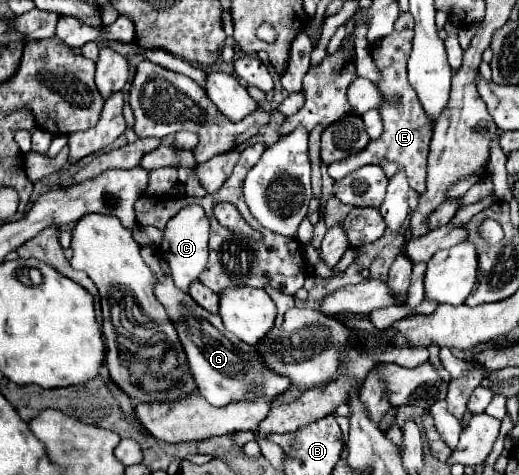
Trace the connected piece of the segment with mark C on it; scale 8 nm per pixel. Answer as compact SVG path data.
M188 205L188 207L180 209L168 221L168 225L164 229L164 241L162 241L160 255L164 257L164 261L168 261L176 287L184 289L184 293L188 293L188 287L192 285L192 281L196 281L198 275L206 267L208 233L210 233L210 223L208 223L208 217L206 217L206 213L204 213L204 209L200 205Z

